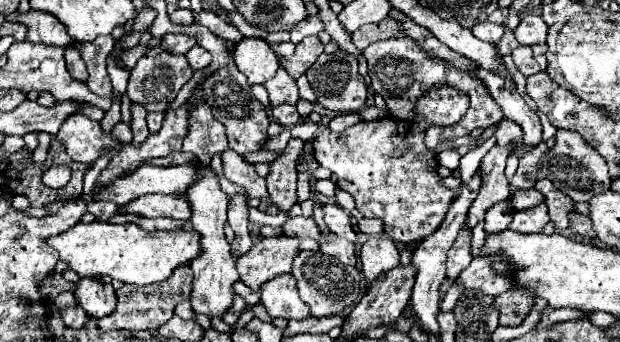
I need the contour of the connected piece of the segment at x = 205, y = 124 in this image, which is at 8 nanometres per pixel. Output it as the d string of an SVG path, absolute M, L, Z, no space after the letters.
M192 103L188 111L188 133L184 137L184 151L190 151L204 165L214 153L228 149L224 125L214 119L208 103Z

